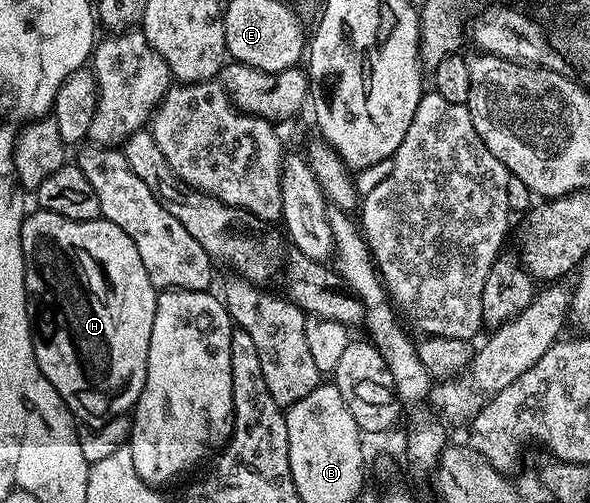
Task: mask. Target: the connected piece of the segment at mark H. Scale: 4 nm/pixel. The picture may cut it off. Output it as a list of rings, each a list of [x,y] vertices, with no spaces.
[[[32,210],[23,219],[21,252],[37,364],[80,423],[101,426],[111,418],[121,418],[134,411],[145,388],[157,288],[149,280],[145,264],[141,264],[137,244],[117,224],[106,220],[78,222],[57,216],[57,212]]]

